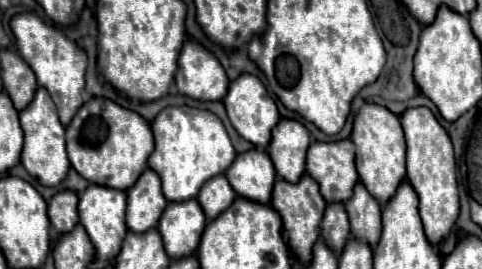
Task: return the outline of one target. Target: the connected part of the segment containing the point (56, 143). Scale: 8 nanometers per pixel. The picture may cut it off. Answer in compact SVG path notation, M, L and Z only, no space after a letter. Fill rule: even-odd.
M40 87L36 91L32 105L28 105L28 109L20 111L20 125L24 129L24 151L22 151L24 169L32 177L36 177L44 187L56 187L58 183L62 183L66 179L68 169L70 169L70 161L66 155L64 127L58 119L56 105L44 87Z

